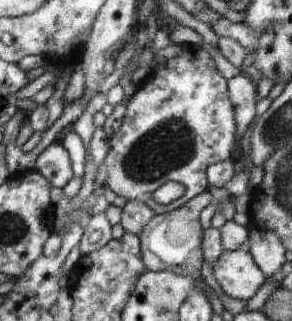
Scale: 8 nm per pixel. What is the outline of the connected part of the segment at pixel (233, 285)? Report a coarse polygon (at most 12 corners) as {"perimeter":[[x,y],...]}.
{"perimeter":[[224,250],[215,280],[247,302],[267,278],[249,252]]}

